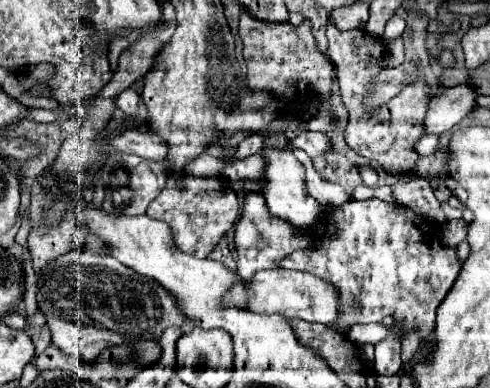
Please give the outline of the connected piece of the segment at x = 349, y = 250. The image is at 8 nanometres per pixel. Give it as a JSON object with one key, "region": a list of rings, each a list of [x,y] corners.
{"region":[[[379,199],[367,201],[347,201],[341,207],[333,207],[323,211],[319,225],[315,231],[315,247],[307,247],[303,251],[293,253],[281,267],[307,271],[315,277],[321,277],[333,283],[341,293],[341,319],[337,323],[339,333],[347,333],[355,323],[381,323],[381,317],[393,315],[395,319],[405,321],[407,333],[411,329],[419,329],[421,339],[431,339],[435,327],[435,309],[445,299],[451,289],[461,263],[457,261],[455,249],[447,249],[441,245],[439,235],[435,233],[435,223],[419,217],[407,207],[393,207]]]}

